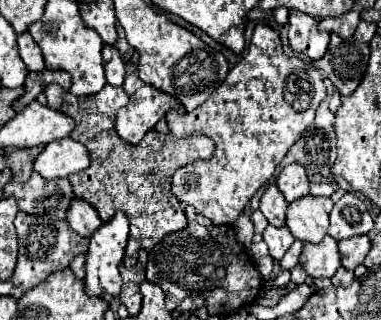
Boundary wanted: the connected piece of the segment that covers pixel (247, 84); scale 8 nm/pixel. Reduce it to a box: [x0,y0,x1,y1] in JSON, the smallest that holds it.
[165,24,325,224]

